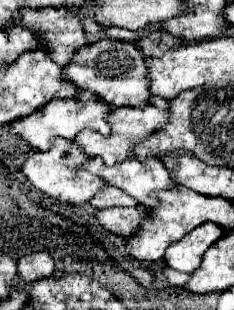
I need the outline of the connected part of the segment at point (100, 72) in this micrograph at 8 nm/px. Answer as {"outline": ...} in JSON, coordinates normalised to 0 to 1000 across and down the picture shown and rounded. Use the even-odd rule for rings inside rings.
{"outline":[[[440,123],[406,142],[363,148],[321,187],[278,213],[269,252],[295,265],[321,265],[346,290],[380,290],[440,316],[449,329],[474,329],[483,342],[568,342],[568,348],[620,348],[637,342],[645,297],[637,297],[637,239],[620,206],[620,174],[594,161],[594,148],[560,135],[474,129]]]}

